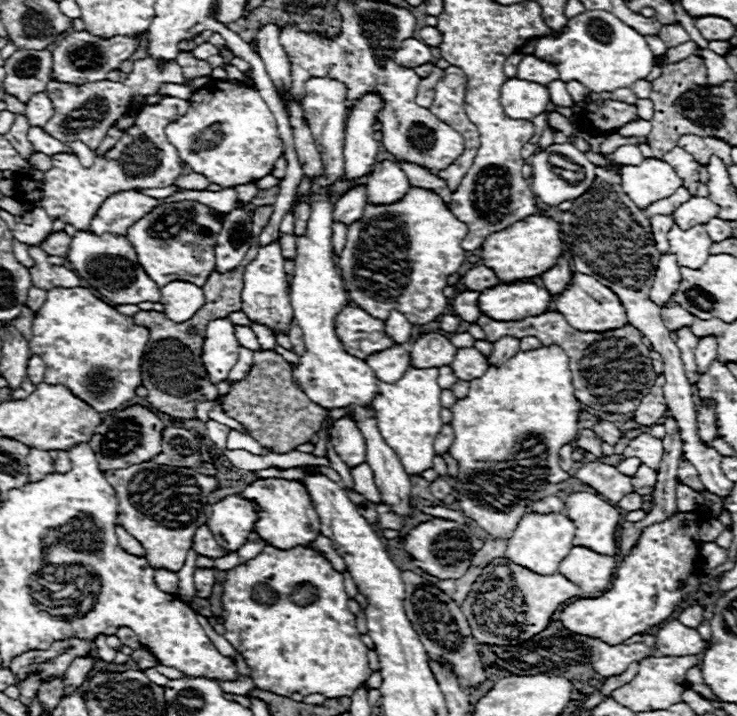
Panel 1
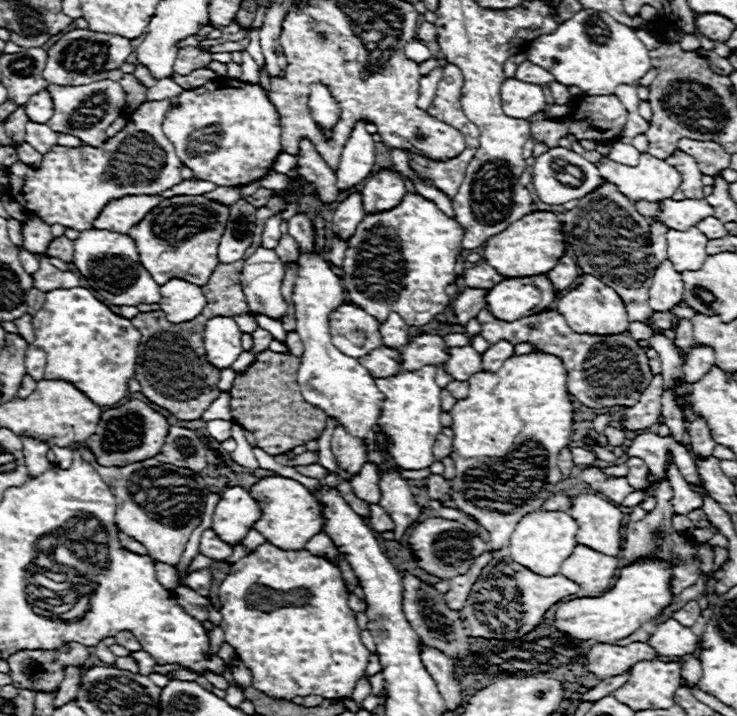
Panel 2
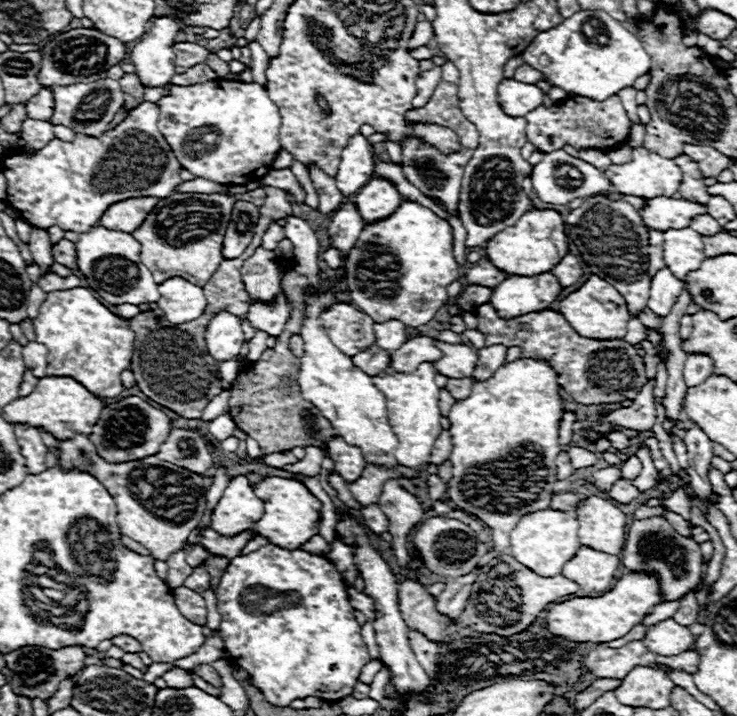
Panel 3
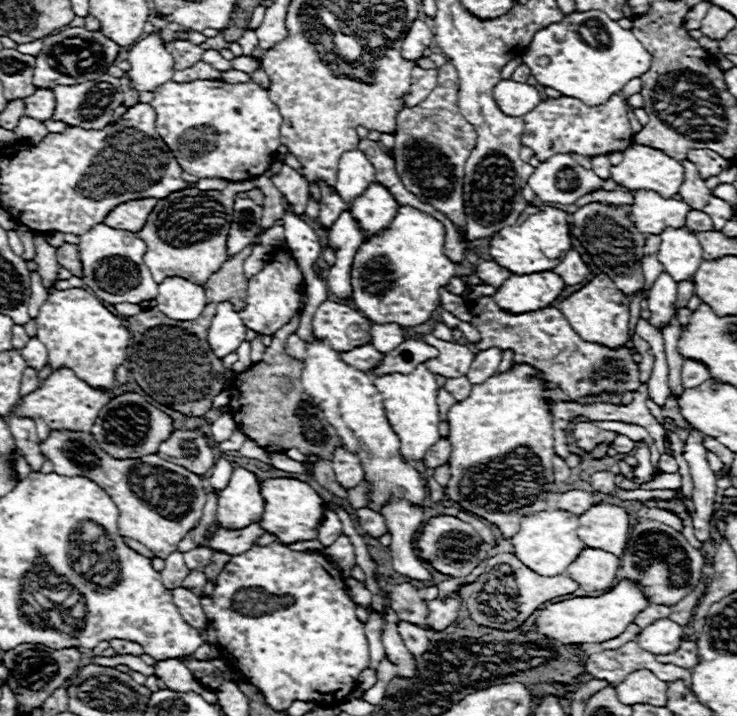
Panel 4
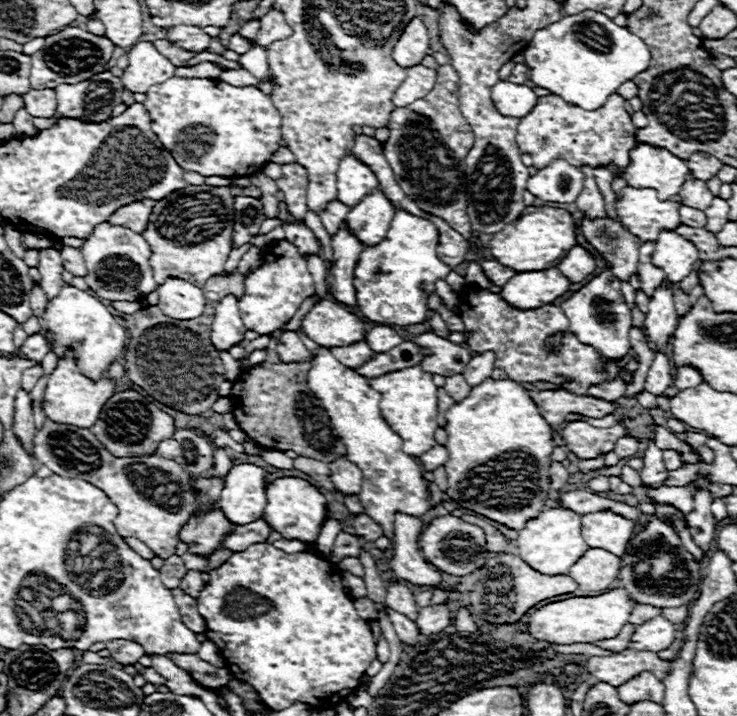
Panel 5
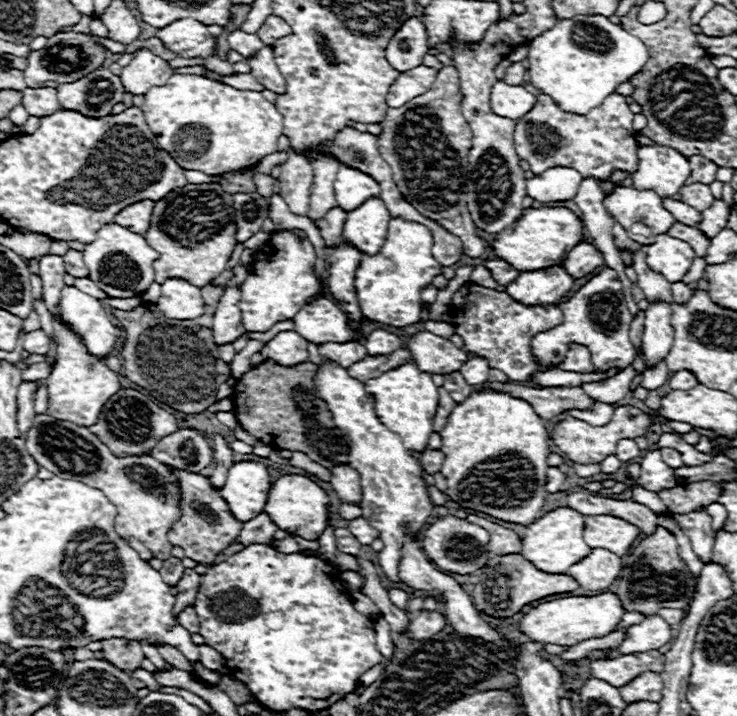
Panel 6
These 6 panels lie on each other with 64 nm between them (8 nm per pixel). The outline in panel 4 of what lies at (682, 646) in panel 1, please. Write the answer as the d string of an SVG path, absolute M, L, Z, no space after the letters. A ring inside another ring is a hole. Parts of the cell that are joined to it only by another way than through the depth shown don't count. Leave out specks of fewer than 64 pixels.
M660 618L650 626L642 628L640 634L636 636L636 642L640 648L650 650L652 654L668 654L678 648L680 636L684 636L684 630L680 624L668 618Z

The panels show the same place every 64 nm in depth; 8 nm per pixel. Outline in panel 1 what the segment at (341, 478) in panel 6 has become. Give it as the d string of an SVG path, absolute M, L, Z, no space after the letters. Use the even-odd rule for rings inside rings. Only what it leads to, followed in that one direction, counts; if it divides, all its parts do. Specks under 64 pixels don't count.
M340 418L332 426L332 448L348 468L356 468L366 462L364 436L350 418Z

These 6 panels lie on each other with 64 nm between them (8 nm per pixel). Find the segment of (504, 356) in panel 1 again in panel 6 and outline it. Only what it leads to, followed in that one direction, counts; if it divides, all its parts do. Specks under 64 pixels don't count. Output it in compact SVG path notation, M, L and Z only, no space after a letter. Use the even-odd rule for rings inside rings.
M470 358L462 364L462 378L468 382L468 384L478 384L478 382L484 382L488 378L488 362L484 358Z

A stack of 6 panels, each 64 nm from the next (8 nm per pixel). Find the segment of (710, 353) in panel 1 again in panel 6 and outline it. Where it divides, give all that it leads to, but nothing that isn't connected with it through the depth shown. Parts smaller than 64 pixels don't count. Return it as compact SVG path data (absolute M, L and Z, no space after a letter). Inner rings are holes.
M680 370L680 372L674 372L674 374L670 376L668 384L670 384L672 390L690 390L690 388L694 388L694 386L698 384L698 380L694 378L692 372Z

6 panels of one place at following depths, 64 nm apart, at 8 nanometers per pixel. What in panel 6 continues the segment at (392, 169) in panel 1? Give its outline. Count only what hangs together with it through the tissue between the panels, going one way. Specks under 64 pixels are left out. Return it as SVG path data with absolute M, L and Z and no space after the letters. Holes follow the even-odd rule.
M366 200L358 210L352 210L344 222L342 240L358 246L362 254L378 254L388 230L390 214L382 200Z

